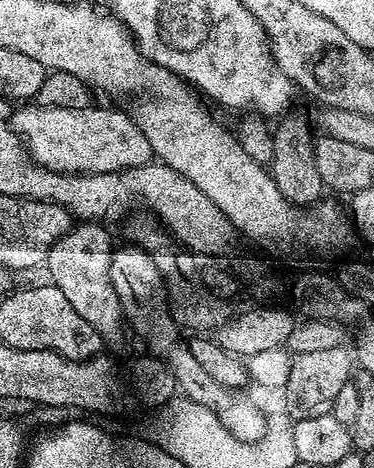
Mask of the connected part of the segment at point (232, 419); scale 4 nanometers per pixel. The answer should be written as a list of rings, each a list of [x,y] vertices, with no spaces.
[[[117,247],[113,251],[108,273],[112,289],[118,296],[118,302],[122,306],[125,317],[129,321],[148,320],[148,325],[144,328],[144,340],[148,343],[147,351],[156,359],[164,361],[170,372],[174,374],[177,389],[187,399],[214,410],[214,414],[218,414],[222,426],[226,426],[226,430],[230,430],[230,434],[234,434],[234,438],[238,438],[238,442],[256,443],[263,438],[269,425],[269,421],[264,420],[263,410],[254,401],[247,400],[243,396],[245,395],[243,391],[228,389],[221,383],[214,382],[214,379],[202,370],[201,365],[188,349],[187,343],[183,339],[180,341],[182,332],[170,315],[170,304],[166,299],[164,279],[158,266],[154,266],[154,258],[143,248],[127,247]]]

